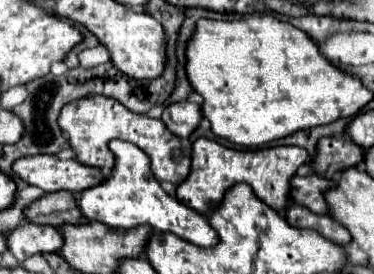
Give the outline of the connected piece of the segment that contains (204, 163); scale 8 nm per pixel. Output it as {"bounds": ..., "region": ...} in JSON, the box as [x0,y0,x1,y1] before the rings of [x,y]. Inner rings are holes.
{"bounds":[175,139,309,215],"region":[[[197,139],[191,149],[191,171],[183,183],[177,185],[175,197],[183,201],[187,207],[195,209],[201,215],[213,211],[223,193],[233,183],[247,183],[251,185],[253,193],[273,209],[285,209],[289,203],[289,179],[295,175],[297,167],[309,159],[307,151],[301,147],[269,147],[257,151],[239,151],[223,147],[211,139]]]}

